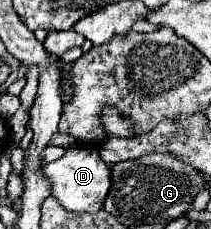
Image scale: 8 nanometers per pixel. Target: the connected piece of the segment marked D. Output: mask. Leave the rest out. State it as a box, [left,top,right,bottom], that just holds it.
[42,148,110,212]

